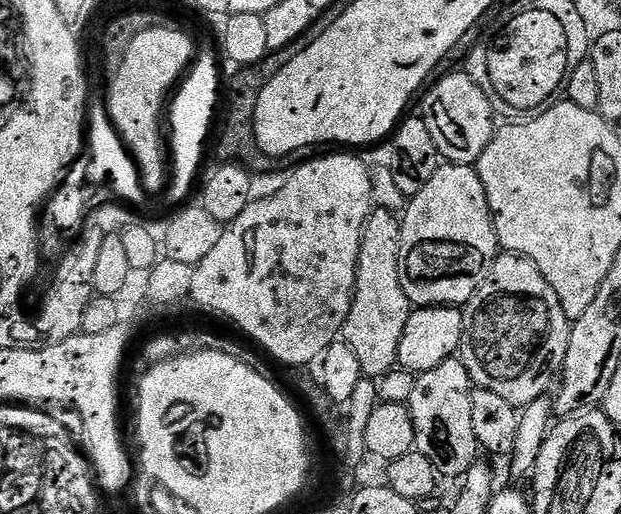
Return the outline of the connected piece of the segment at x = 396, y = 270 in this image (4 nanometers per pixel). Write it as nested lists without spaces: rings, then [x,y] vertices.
[[[373,208],[364,224],[362,247],[358,257],[356,290],[350,315],[344,324],[342,340],[358,355],[365,378],[382,379],[398,365],[398,345],[414,306],[402,291],[400,252],[402,251],[401,218],[389,209]]]

